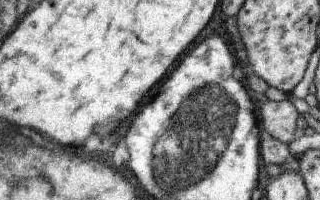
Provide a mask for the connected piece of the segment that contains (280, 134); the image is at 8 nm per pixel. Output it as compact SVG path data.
M259 97L255 100L259 126L267 131L269 136L288 145L295 132L295 120L299 113L287 100L272 101Z

